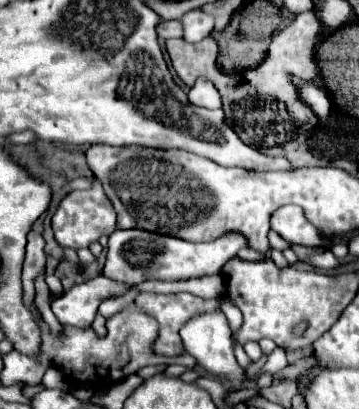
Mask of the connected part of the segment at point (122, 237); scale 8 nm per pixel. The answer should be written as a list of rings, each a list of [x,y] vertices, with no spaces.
[[[114,230],[108,242],[108,256],[104,274],[108,278],[120,278],[122,282],[144,282],[144,280],[188,280],[196,276],[206,274],[218,274],[218,270],[224,266],[226,260],[236,256],[242,248],[250,248],[244,234],[238,234],[234,230],[222,234],[216,240],[210,242],[188,242],[182,238],[156,234],[148,230]]]

